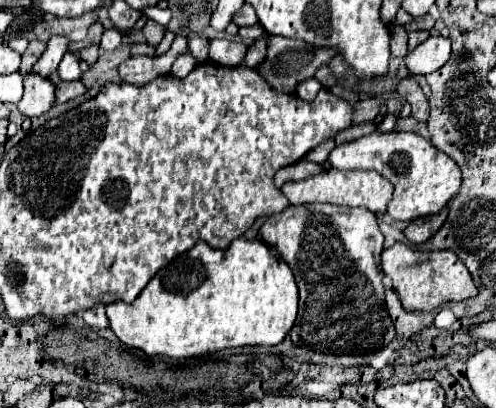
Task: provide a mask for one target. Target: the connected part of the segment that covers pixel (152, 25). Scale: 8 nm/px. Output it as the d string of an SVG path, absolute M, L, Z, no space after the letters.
M146 21L146 25L142 27L142 31L144 31L144 35L146 35L148 45L152 45L152 47L156 47L156 45L162 41L164 33L166 33L166 29L164 29L162 25L158 25L156 21Z

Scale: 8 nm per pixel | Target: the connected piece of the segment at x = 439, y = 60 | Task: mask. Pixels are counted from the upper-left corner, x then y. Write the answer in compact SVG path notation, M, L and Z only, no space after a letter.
M432 35L406 55L406 65L412 75L430 75L450 59L450 39Z

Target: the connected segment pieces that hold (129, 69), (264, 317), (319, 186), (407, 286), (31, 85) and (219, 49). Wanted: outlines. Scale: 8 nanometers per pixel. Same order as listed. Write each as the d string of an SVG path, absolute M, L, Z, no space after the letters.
M176 37L172 47L160 55L160 57L146 57L146 55L136 55L136 57L130 57L126 59L124 63L120 63L118 67L118 73L120 73L120 79L124 83L132 83L132 85L144 85L148 83L150 79L158 77L158 75L166 75L170 73L170 67L174 63L174 59L182 53L182 51L188 51L188 41L184 37Z
M238 237L232 241L232 245L228 249L214 249L210 247L206 241L198 241L192 249L188 249L186 253L178 255L176 259L172 259L166 267L162 267L150 281L148 285L142 289L142 293L136 297L134 303L124 303L124 301L114 301L106 305L106 315L110 321L110 329L116 333L116 337L136 349L142 349L146 355L166 355L172 359L184 359L184 357L198 357L204 353L214 353L214 351L222 351L228 347L240 347L240 345L278 345L288 331L294 325L298 313L298 287L296 287L296 279L290 271L290 267L278 257L278 251L274 247L268 247L264 241L260 239L244 239Z
M328 169L318 175L306 177L302 181L290 181L282 185L282 193L288 197L290 205L306 205L306 203L334 203L334 205L352 205L366 207L372 213L384 213L386 205L392 197L392 183L384 179L376 171L338 171Z
M396 241L392 247L382 251L382 269L392 279L394 289L398 291L398 297L402 299L402 305L408 311L432 311L442 303L464 301L478 293L470 271L460 261L460 257L450 249L416 251Z
M36 73L26 75L24 79L24 95L16 103L18 111L26 117L38 117L50 111L54 103L54 85L50 79L40 77Z
M212 41L210 45L210 55L216 63L220 65L240 65L246 57L246 51L248 51L248 45L244 43L238 43L238 41Z

